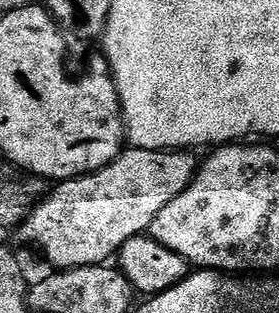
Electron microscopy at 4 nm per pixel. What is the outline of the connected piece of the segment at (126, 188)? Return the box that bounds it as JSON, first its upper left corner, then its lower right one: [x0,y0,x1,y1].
[20,147,200,268]

